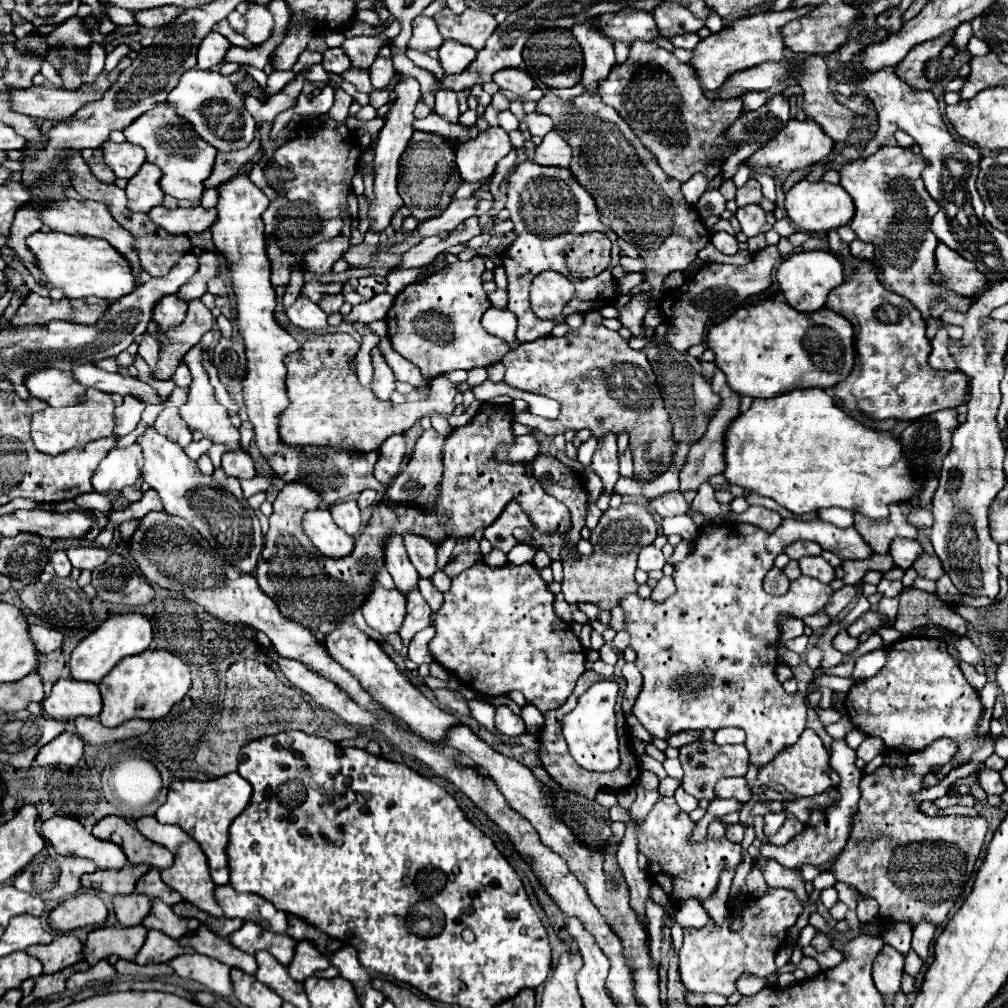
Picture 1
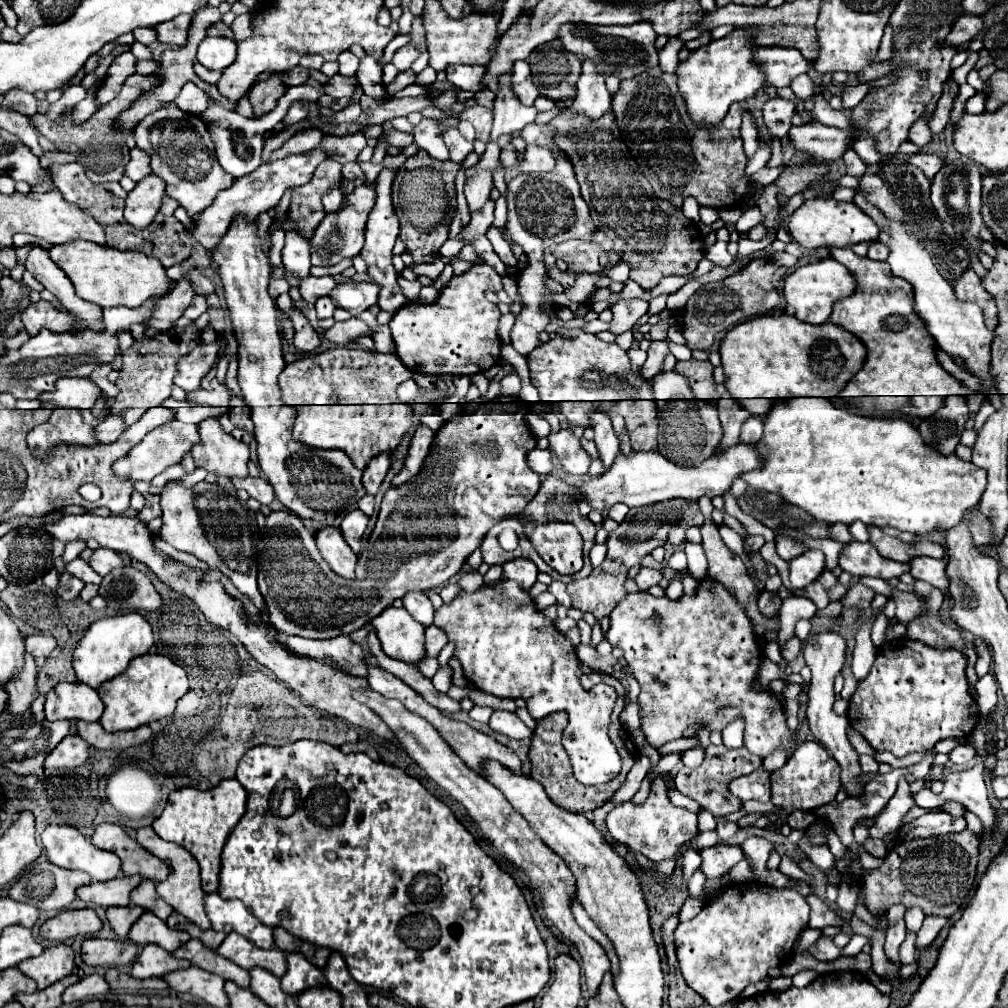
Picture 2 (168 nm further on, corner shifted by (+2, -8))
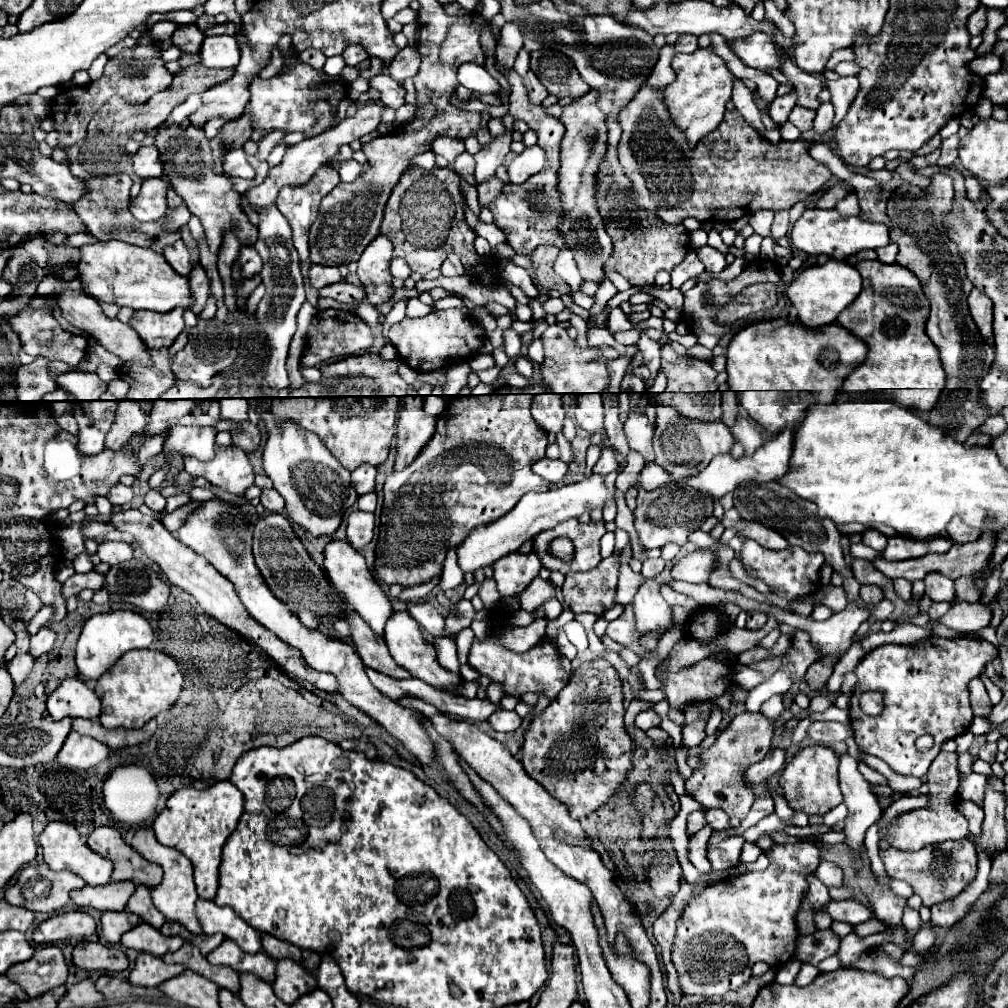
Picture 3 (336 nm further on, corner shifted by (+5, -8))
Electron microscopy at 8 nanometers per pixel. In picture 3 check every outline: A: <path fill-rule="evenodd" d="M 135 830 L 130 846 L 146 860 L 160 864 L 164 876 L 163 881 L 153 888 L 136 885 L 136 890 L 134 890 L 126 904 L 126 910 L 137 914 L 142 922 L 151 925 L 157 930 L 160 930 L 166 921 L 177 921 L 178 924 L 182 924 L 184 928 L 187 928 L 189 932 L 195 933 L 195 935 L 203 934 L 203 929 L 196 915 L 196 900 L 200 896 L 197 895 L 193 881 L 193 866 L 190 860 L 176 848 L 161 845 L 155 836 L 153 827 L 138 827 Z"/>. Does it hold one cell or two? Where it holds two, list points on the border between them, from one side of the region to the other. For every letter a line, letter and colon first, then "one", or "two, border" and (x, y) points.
A: two, border (150, 888), (149, 894), (152, 904), (166, 920)

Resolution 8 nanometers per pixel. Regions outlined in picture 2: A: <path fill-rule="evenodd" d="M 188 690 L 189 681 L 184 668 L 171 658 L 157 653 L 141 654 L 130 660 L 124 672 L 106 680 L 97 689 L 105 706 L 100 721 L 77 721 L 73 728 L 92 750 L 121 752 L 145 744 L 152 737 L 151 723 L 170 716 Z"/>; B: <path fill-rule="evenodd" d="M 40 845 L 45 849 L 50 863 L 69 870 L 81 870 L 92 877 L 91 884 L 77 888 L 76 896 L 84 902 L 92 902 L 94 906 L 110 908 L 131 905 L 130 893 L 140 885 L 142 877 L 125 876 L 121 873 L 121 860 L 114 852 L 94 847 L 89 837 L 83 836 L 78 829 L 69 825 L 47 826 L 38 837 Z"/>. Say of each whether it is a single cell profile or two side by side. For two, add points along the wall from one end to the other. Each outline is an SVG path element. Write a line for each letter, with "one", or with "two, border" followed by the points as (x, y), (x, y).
A: two, border (99, 721), (107, 731), (111, 732), (132, 730), (144, 724), (150, 725)
B: two, border (121, 874), (105, 881), (92, 881)

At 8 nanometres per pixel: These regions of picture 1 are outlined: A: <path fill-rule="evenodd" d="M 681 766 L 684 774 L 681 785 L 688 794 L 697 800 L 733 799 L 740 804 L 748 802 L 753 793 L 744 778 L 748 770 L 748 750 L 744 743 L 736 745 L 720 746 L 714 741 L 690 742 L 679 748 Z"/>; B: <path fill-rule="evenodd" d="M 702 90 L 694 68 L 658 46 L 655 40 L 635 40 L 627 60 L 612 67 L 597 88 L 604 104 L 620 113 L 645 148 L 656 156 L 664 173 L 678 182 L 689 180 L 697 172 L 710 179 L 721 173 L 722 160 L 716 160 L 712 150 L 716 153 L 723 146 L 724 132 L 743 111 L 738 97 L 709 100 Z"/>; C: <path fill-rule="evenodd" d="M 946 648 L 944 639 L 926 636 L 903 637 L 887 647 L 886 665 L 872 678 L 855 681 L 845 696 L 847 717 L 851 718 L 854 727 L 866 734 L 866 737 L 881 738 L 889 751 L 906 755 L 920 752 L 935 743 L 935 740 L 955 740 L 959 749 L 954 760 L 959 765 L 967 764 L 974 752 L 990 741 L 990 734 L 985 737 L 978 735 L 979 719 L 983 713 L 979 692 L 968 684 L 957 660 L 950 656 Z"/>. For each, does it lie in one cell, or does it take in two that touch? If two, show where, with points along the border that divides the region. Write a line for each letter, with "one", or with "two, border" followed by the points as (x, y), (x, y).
A: two, border (743, 777), (728, 776), (721, 778), (714, 785), (715, 796)
B: one
C: one

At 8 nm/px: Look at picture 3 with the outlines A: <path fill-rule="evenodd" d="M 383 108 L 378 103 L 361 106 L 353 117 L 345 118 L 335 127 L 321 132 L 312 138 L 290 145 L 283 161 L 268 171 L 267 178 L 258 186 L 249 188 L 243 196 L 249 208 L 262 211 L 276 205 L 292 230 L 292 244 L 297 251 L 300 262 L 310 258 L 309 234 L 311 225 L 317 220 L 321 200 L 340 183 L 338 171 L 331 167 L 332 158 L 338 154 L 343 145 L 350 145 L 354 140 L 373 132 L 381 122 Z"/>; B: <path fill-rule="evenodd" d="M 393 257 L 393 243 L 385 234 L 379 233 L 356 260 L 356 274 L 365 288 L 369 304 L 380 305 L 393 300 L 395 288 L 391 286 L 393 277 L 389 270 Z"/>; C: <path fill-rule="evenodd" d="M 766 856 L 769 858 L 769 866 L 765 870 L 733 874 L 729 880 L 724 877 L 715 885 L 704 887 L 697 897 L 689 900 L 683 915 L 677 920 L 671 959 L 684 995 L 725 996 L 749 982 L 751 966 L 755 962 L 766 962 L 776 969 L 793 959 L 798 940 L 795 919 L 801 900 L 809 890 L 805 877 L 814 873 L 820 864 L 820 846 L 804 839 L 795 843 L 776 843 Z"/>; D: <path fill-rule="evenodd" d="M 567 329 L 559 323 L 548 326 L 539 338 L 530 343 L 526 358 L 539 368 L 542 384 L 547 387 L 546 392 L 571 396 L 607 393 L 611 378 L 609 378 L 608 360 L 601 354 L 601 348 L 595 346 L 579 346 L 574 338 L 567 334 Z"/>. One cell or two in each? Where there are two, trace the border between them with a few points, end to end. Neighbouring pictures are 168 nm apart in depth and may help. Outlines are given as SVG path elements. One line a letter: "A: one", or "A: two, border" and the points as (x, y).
A: two, border (330, 163), (323, 165), (305, 183), (284, 186), (275, 197), (276, 204)
B: one
C: one
D: two, border (540, 339), (543, 348), (543, 358), (538, 367)

